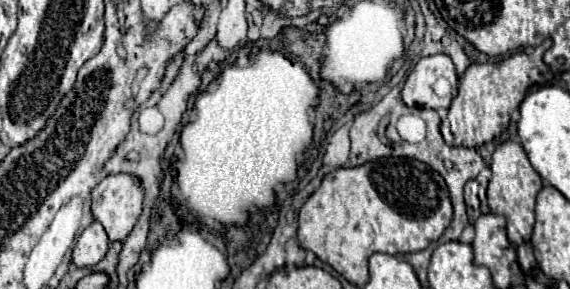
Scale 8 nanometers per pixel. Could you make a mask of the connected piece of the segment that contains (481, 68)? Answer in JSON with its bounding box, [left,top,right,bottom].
[448,38,554,148]

